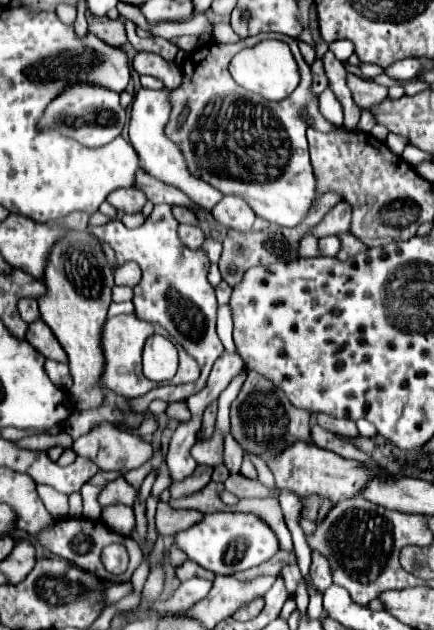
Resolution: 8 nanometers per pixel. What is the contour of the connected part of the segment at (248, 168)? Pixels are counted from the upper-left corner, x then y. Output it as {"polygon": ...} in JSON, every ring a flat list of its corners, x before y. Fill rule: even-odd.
{"polygon":[[263,34,251,40,259,42,261,38,277,38,289,44,301,76,299,86,279,102,265,100,263,96,241,88,227,70,229,60,243,48,243,42,205,44,201,48,203,60,195,64,187,78,183,78,179,88,169,92,171,116,165,126,165,136,181,148,187,168,193,176,205,180,223,194,243,198,251,210,267,222,279,226,297,226,317,198,305,130,309,126,315,130,333,130,335,126,321,116,317,108,317,96,309,92,311,74,297,48,297,40,281,34],[183,104,189,104,191,112,185,126,177,130,177,116,181,114]]}

